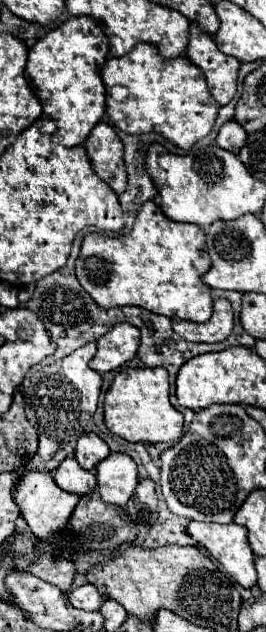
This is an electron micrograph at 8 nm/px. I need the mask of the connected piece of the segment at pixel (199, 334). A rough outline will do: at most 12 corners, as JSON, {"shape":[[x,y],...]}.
{"shape":[[217,299],[207,323],[173,321],[187,341],[219,343],[233,331],[233,309]]}

